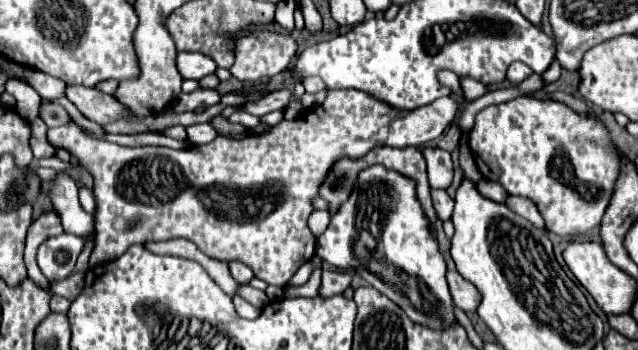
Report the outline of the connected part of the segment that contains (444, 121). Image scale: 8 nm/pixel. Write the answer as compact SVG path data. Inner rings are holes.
M354 88L330 90L324 104L310 108L298 120L282 120L270 132L258 136L226 138L218 136L210 144L174 150L162 146L128 148L106 140L90 138L76 122L48 130L48 140L56 148L74 154L84 168L94 176L96 198L96 246L92 264L116 260L136 242L164 242L172 238L192 240L206 256L224 262L244 262L254 270L254 276L272 286L286 286L296 270L308 262L316 252L316 238L306 220L314 210L310 200L318 194L318 186L328 174L330 166L342 158L360 158L374 146L422 146L446 130L454 120L458 104L452 98L438 98L414 112L398 112L382 100L370 100L366 92Z

